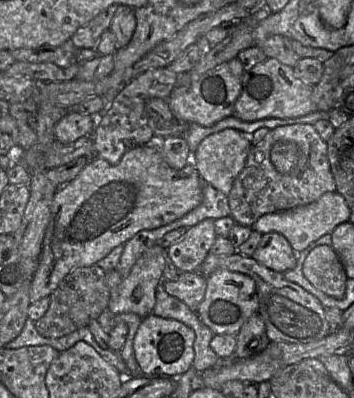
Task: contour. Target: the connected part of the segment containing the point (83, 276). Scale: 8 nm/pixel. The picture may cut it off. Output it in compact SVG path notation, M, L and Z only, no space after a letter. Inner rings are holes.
M98 265L79 267L68 273L50 294L50 304L45 315L35 321L40 335L47 338L60 338L83 327L88 327L91 320L98 319L107 310L110 289L106 273Z

